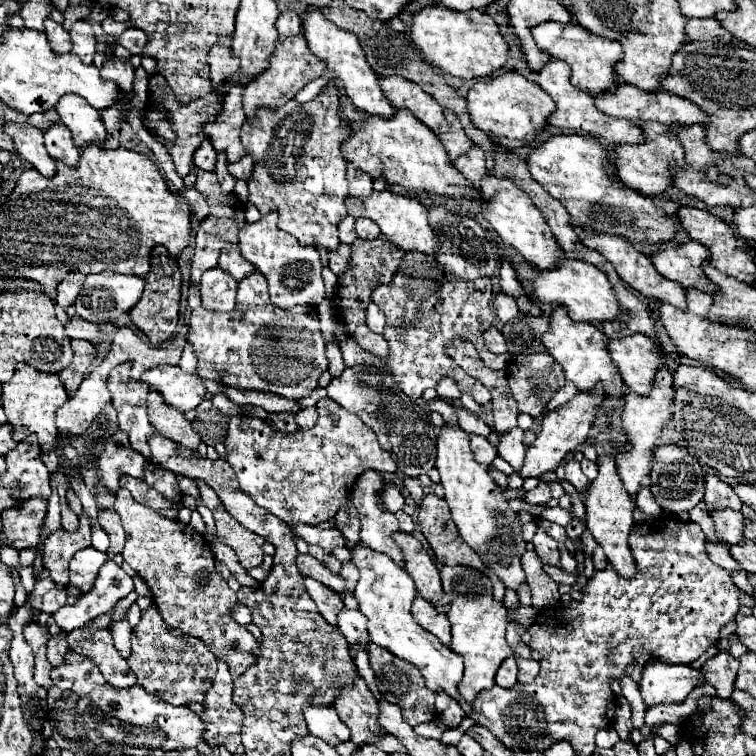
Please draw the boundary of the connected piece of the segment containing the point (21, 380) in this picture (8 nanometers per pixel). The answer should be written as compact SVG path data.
M18 366L12 380L2 386L2 396L4 396L4 412L8 416L8 422L12 426L12 438L16 442L24 440L28 434L36 434L38 444L42 452L50 452L56 446L56 410L68 400L66 388L58 374L42 374L34 370L32 366Z

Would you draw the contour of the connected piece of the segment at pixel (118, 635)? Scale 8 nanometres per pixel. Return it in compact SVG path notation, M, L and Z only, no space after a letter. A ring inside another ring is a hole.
M124 616L122 620L118 622L110 622L110 634L112 634L112 640L114 640L114 646L116 650L122 654L122 656L128 656L130 654L130 634L132 634L132 626L128 622L128 618Z

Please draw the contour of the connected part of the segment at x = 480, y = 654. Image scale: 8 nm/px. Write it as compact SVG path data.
M444 566L440 570L442 588L452 598L448 620L452 624L452 642L450 648L464 658L464 678L458 684L458 692L466 702L474 702L474 698L494 686L494 676L498 666L512 656L510 646L506 644L506 620L508 610L504 604L492 598L492 582L486 574L468 568L468 566Z

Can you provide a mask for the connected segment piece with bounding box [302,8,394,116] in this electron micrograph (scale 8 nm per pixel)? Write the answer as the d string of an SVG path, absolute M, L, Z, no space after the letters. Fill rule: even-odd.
M306 10L302 14L302 22L304 22L304 38L308 42L308 48L314 56L318 56L320 60L324 60L326 68L330 72L336 74L338 82L342 84L346 96L352 100L352 104L366 112L366 114L376 114L376 116L392 116L394 108L388 102L388 98L384 96L384 92L378 86L378 74L370 68L370 64L364 58L364 52L358 44L358 38L350 32L340 30L338 26L334 26L330 20L324 18L324 14L320 10Z

